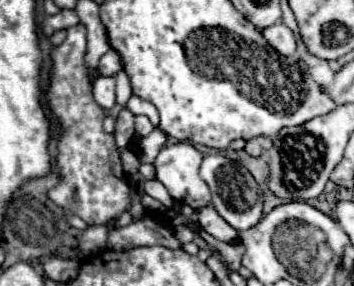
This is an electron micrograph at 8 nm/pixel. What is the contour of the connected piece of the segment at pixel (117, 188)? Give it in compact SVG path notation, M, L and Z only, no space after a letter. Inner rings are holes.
M79 23L68 28L64 43L52 51L54 71L48 91L48 101L54 115L60 119L62 137L58 141L58 167L62 185L50 191L50 199L84 219L88 225L108 225L130 209L130 179L122 169L120 149L114 135L106 133L102 121L106 113L92 97L92 73L84 63L86 55L86 27Z

